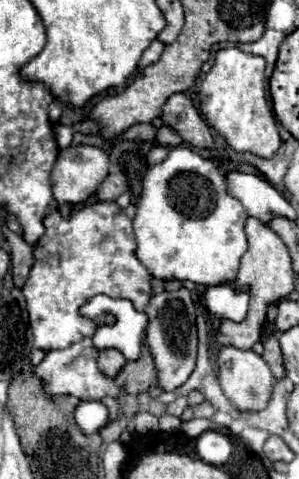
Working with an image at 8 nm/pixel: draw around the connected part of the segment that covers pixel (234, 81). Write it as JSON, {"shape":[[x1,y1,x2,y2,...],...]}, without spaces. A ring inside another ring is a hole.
{"shape":[[236,47,218,51,216,63,210,73,206,73,198,97,206,121,234,151,248,151,264,159,270,159,278,151,280,135,264,89,264,59,252,53,242,53]]}

